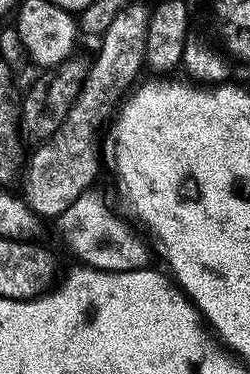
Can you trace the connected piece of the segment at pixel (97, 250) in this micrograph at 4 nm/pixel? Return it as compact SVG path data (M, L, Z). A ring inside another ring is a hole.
M92 190L85 192L83 196L70 202L70 206L66 206L60 216L55 217L54 224L61 242L80 259L77 261L81 265L97 268L102 272L129 272L149 267L149 245L144 245L94 193Z

